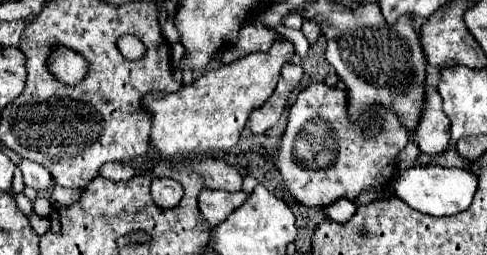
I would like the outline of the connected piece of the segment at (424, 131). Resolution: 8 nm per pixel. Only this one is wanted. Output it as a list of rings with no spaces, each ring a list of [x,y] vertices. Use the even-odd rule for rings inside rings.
[[[425,85],[423,113],[417,123],[417,145],[423,153],[435,157],[449,147],[449,117],[443,113],[443,101],[435,87]]]

